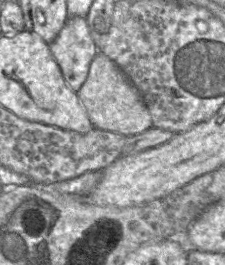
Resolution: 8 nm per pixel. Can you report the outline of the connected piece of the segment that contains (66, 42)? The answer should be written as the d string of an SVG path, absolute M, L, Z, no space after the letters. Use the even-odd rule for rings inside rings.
M69 18L53 42L51 54L58 63L65 82L76 93L88 77L98 49L90 34L87 19Z

